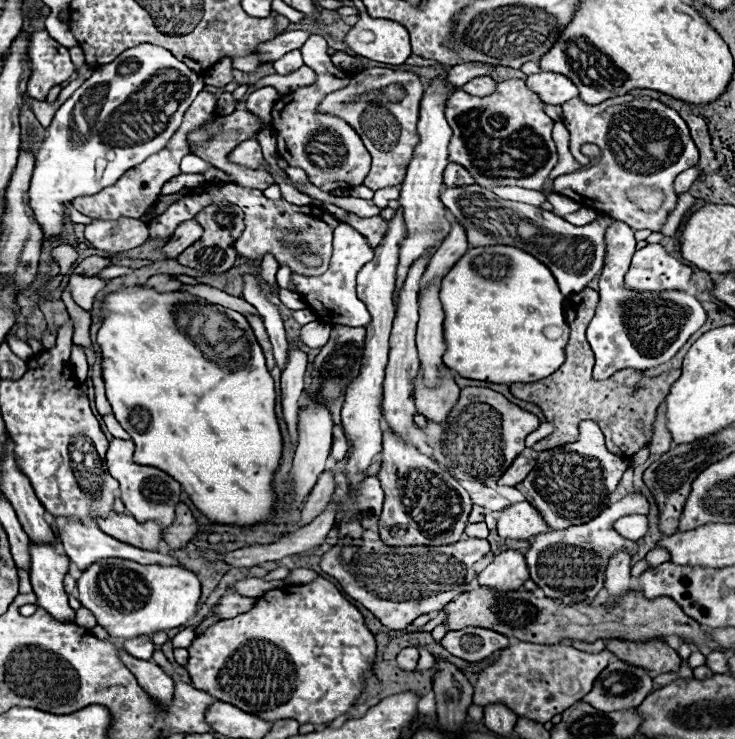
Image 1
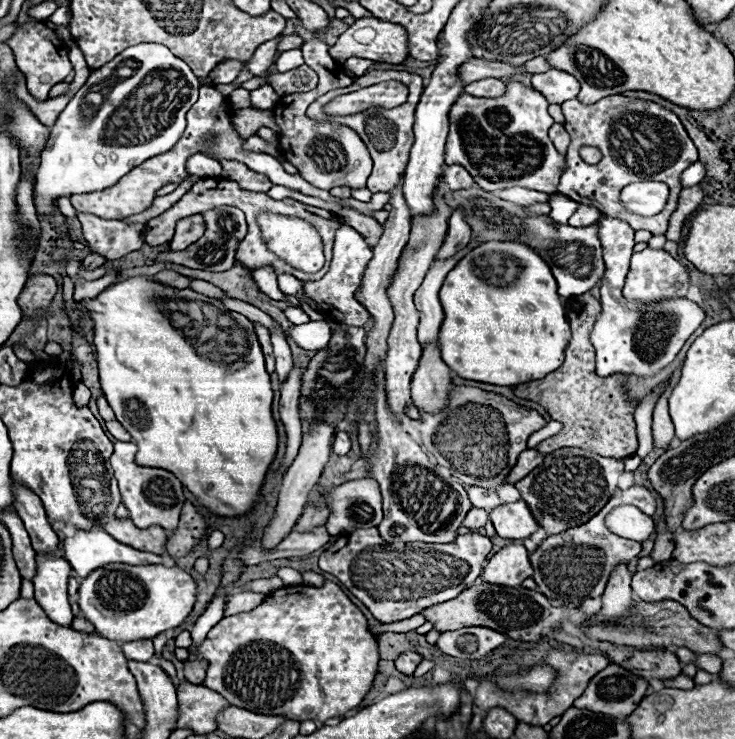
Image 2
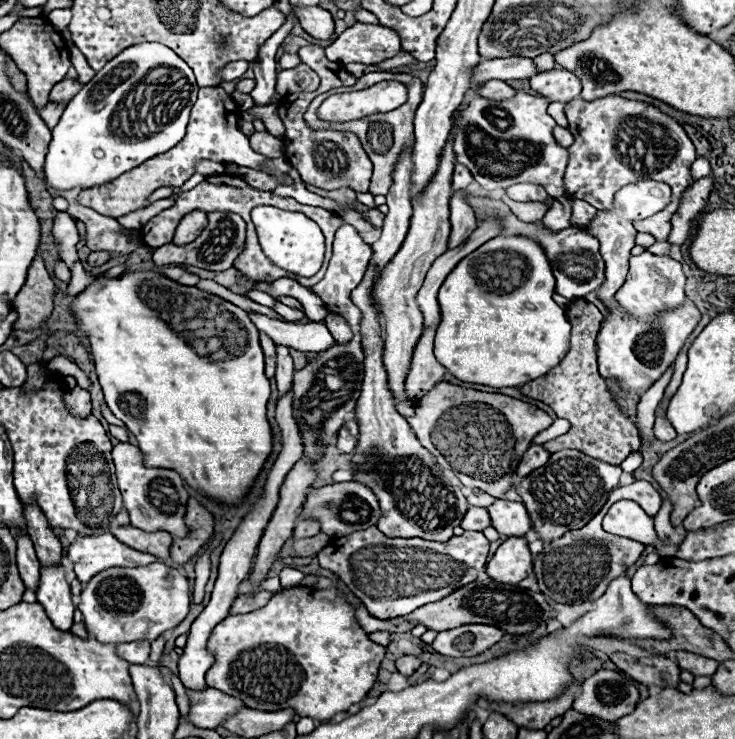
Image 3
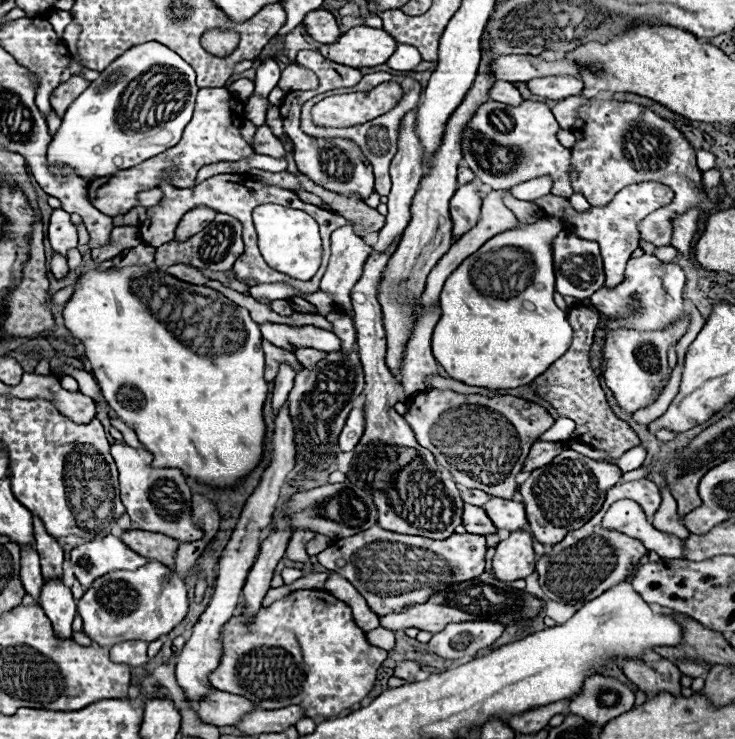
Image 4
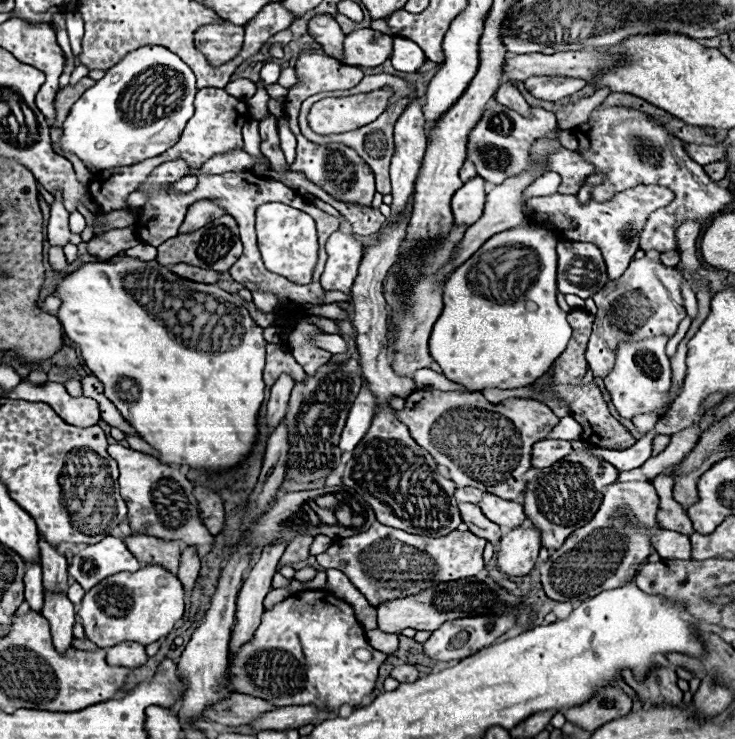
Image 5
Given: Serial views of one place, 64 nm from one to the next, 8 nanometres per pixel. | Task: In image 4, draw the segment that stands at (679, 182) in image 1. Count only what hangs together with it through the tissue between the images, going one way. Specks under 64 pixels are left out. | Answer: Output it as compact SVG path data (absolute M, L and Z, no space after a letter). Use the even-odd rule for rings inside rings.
M696 150L696 163L700 172L712 170L712 168L714 168L714 156L712 156L710 152L704 152L704 150Z

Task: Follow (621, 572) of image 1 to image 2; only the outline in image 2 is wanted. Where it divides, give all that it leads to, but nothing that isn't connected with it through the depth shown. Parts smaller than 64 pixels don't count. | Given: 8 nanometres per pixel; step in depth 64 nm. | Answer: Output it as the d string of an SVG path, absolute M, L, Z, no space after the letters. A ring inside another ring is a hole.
M626 562L618 564L612 570L610 580L606 584L606 592L602 596L602 610L596 616L592 616L588 624L600 624L604 620L618 620L620 616L624 616L634 602L631 582L632 574Z

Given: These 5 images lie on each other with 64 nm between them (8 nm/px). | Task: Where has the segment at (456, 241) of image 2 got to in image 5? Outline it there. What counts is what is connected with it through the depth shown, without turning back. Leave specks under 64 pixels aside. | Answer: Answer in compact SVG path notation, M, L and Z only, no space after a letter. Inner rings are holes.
M476 176L476 178L468 180L460 190L454 192L452 214L454 214L454 222L458 226L472 226L482 216L482 208L484 208L484 200L486 200L484 186L486 186L486 182L480 176Z

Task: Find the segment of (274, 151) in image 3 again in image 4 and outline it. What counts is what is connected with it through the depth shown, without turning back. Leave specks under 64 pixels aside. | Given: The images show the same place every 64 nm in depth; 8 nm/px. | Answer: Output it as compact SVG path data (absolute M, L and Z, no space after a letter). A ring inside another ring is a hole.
M266 124L256 130L252 146L254 146L256 154L264 154L264 156L272 156L272 158L282 158L286 154L282 142L270 132L270 128Z

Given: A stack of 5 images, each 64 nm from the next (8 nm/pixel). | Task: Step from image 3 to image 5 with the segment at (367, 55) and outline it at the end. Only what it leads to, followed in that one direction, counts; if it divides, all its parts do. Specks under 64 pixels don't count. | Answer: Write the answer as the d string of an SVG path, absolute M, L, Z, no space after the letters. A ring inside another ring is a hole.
M360 28L346 34L342 44L342 60L348 66L380 66L392 54L392 36L372 28Z

